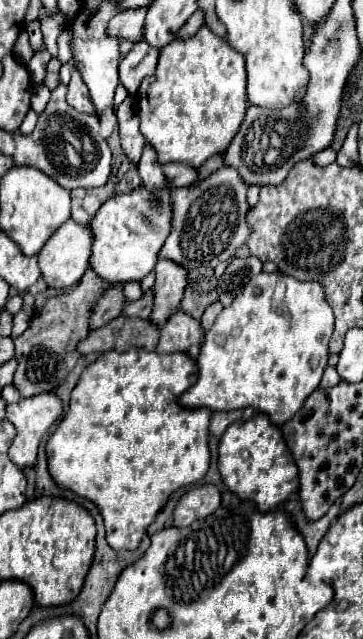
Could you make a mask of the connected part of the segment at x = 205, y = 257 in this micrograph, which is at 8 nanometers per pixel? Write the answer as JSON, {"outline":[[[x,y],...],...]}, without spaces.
{"outline":[[[222,167],[206,181],[196,181],[188,187],[172,187],[174,221],[172,233],[160,249],[160,259],[176,261],[186,269],[198,269],[200,265],[214,269],[234,257],[236,249],[244,245],[250,235],[250,227],[246,223],[246,189],[248,185],[232,167]]]}

